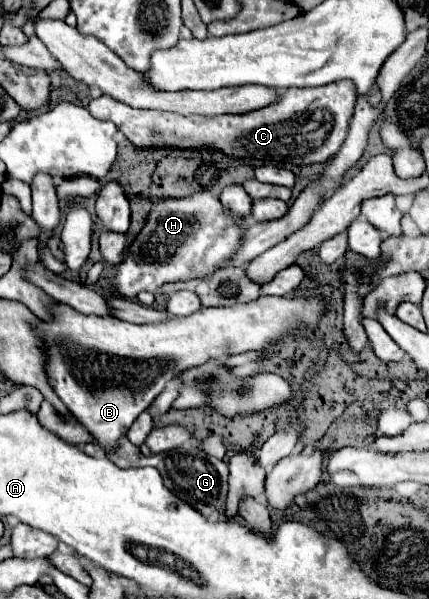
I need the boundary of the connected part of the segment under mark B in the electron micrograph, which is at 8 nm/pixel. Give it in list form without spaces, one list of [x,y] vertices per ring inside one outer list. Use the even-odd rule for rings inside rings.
[[[320,293],[314,295],[292,295],[292,297],[270,297],[260,295],[258,299],[232,307],[214,307],[202,309],[194,315],[172,319],[160,325],[134,325],[120,319],[82,315],[70,309],[64,303],[58,303],[54,309],[54,321],[38,325],[40,337],[48,347],[48,377],[58,397],[70,409],[78,423],[82,423],[94,441],[106,453],[114,453],[118,441],[128,433],[136,417],[150,407],[156,395],[166,387],[166,383],[180,371],[206,363],[208,359],[222,359],[236,353],[246,353],[254,349],[266,349],[270,343],[280,341],[282,337],[296,337],[300,331],[314,333],[320,325],[320,319],[328,311],[328,299]]]

